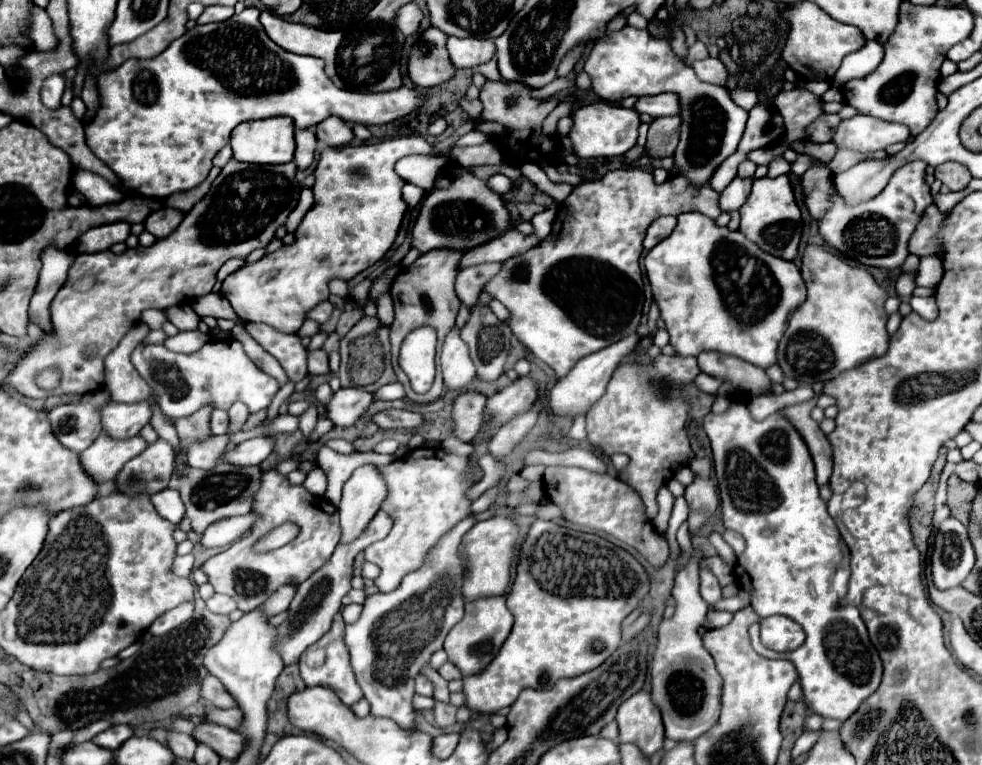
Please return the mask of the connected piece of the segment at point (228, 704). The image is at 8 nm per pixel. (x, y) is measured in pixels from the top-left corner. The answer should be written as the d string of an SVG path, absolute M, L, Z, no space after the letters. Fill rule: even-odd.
M214 676L202 682L202 696L216 708L236 708L236 700L228 694L228 690L224 690L220 680Z

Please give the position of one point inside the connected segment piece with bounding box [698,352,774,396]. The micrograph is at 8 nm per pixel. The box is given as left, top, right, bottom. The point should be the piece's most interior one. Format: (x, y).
(750, 380)

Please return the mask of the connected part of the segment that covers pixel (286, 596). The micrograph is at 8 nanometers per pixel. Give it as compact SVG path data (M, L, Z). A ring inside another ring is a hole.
M280 586L280 590L276 590L276 594L272 594L272 598L268 598L262 604L264 612L270 616L276 616L276 614L288 610L294 594L296 594L296 586Z

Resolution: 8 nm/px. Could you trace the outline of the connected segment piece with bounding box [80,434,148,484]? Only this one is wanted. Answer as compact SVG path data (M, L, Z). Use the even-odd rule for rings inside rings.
M100 434L100 438L96 438L96 442L80 454L80 464L88 468L96 482L102 484L106 480L112 480L120 472L120 468L128 460L138 456L146 446L148 444L140 436L128 440L114 440L106 434Z

